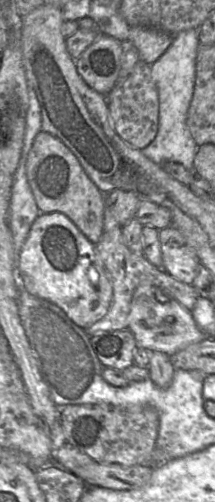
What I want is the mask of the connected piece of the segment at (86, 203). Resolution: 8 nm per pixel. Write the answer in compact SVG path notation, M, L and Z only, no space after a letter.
M40 131L27 157L26 173L42 213L63 213L93 244L100 242L104 231L106 194L88 177L77 157L60 139Z

